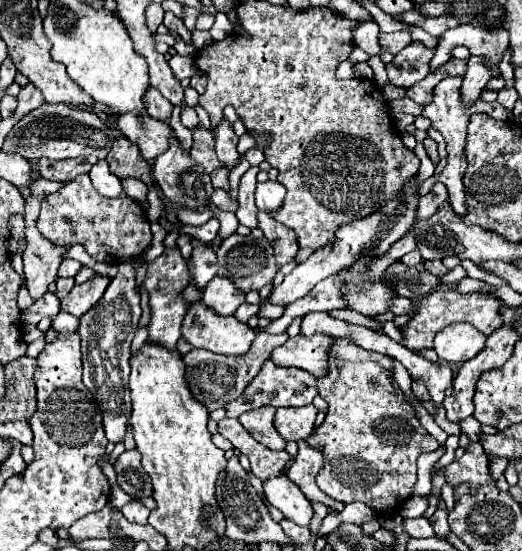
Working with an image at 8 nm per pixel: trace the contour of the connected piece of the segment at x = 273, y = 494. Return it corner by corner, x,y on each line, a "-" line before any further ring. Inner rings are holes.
280,474
276,478
270,478
264,482
264,492
266,498
272,506
276,506
288,520
300,524
300,526
310,526
314,518
312,504
306,500
302,490
294,486
287,476

